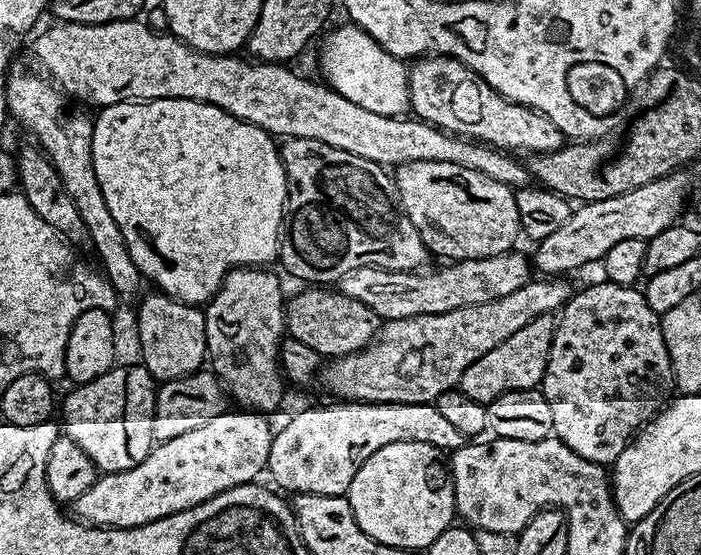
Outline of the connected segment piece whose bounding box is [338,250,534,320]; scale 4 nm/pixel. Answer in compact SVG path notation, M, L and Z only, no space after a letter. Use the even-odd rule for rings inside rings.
M520 250L503 252L494 258L448 262L443 266L445 268L436 268L433 272L428 272L429 270L395 272L381 268L359 268L350 270L350 274L342 274L338 281L338 288L350 298L358 298L358 302L373 308L377 316L384 320L397 320L398 318L414 318L422 314L442 314L450 310L458 310L467 304L485 304L491 300L506 298L506 294L514 294L514 290L527 284L534 272L529 257L523 256Z

